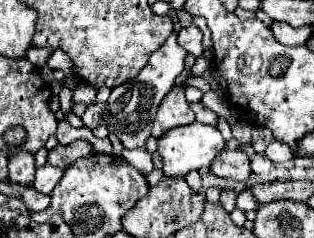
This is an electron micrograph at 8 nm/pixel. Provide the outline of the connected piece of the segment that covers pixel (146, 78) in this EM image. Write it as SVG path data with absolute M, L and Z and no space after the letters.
M174 31L166 43L154 51L148 59L148 67L144 67L144 71L140 71L140 75L132 81L132 85L124 83L120 87L114 87L106 105L88 105L84 115L80 117L84 127L88 129L94 129L98 125L104 125L110 133L114 133L122 145L126 149L134 149L134 147L144 147L146 141L152 137L150 131L152 131L152 123L156 119L156 111L158 111L158 105L160 101L166 97L166 93L174 87L174 79L184 71L184 59L186 59L186 51L178 45L176 41L178 33Z

